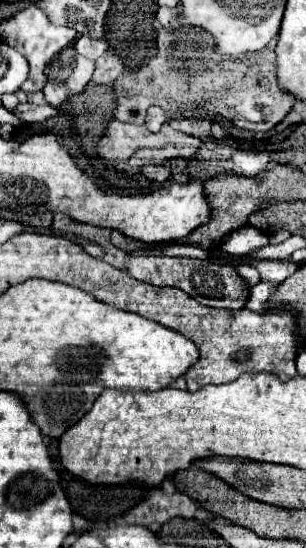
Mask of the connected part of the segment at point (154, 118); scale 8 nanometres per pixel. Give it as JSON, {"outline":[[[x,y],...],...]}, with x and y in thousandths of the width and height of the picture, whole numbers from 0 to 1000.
{"outline":[[[493,195],[493,199],[480,199],[480,217],[474,217],[474,228],[480,228],[480,235],[487,239],[520,239],[526,235],[526,228],[546,221],[546,210],[539,210],[539,203],[533,199],[520,199],[520,195]]]}

